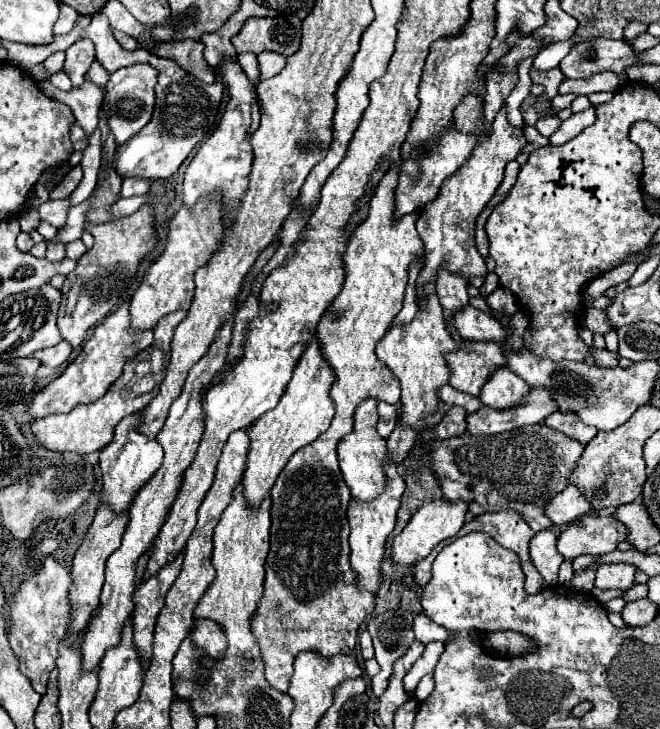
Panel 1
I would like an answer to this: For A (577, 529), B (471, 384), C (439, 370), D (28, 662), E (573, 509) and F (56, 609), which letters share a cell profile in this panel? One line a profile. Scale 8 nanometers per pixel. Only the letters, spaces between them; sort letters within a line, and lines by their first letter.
A
B
C
D F
E

